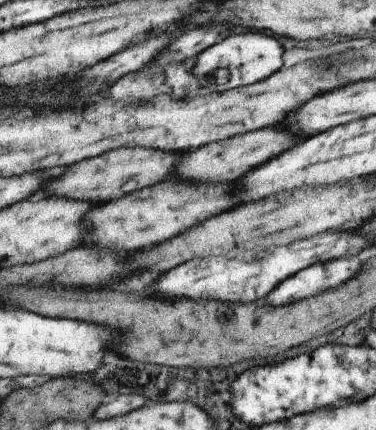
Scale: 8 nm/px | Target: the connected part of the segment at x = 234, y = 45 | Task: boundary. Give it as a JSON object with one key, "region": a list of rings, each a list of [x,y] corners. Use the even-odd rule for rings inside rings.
{"region":[[[242,32],[242,34],[230,34],[221,41],[217,40],[203,52],[199,52],[194,58],[191,73],[204,88],[205,93],[221,93],[230,89],[237,89],[242,85],[251,85],[268,78],[272,72],[282,68],[282,48],[280,44],[266,34],[260,32]],[[216,70],[228,70],[216,74]]]}

